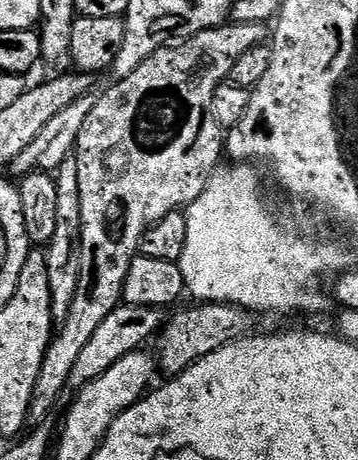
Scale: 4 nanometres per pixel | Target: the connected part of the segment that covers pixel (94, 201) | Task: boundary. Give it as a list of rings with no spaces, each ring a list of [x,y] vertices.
[[[227,22],[219,24],[216,28],[209,28],[203,32],[198,32],[194,36],[185,37],[185,39],[175,43],[173,46],[156,49],[144,63],[136,66],[136,70],[133,70],[132,74],[124,77],[123,80],[111,83],[111,88],[106,93],[103,91],[99,95],[96,106],[92,106],[92,114],[88,114],[88,122],[84,122],[84,130],[80,130],[80,138],[78,139],[76,149],[78,169],[80,170],[80,218],[82,219],[80,286],[76,286],[76,298],[72,298],[70,313],[60,321],[59,328],[62,329],[59,332],[57,329],[53,333],[48,350],[44,354],[44,362],[40,366],[40,378],[36,378],[36,386],[32,390],[30,413],[26,419],[27,425],[42,424],[48,419],[51,415],[50,411],[53,410],[58,399],[61,398],[62,392],[65,393],[67,391],[66,383],[72,374],[72,366],[76,366],[77,356],[84,351],[84,346],[88,346],[88,342],[92,339],[92,334],[96,334],[100,322],[104,322],[104,318],[108,318],[108,314],[112,314],[112,310],[116,310],[118,305],[123,303],[124,278],[128,274],[128,266],[132,266],[134,257],[139,255],[143,234],[160,218],[164,218],[164,214],[172,214],[185,209],[193,200],[200,198],[200,194],[204,194],[204,190],[209,186],[211,176],[214,175],[219,167],[220,161],[218,159],[223,159],[224,156],[224,132],[212,118],[212,94],[216,90],[216,86],[223,84],[227,77],[229,77],[236,58],[240,58],[240,54],[248,54],[248,50],[261,45],[267,39],[267,36],[268,28],[266,24],[235,24]]]

